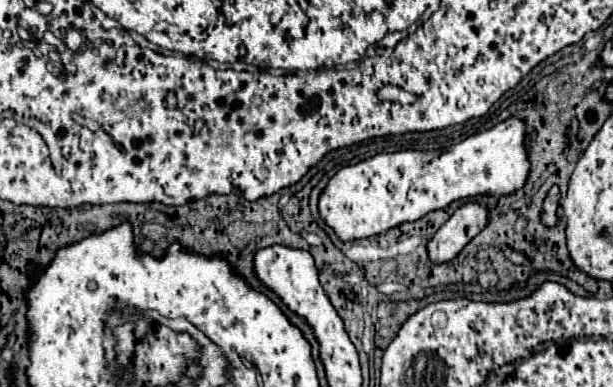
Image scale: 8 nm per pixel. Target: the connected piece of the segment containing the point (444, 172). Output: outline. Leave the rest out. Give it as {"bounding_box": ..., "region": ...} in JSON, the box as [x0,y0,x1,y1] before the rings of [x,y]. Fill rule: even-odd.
{"bounding_box":[317,117,529,241],"region":[[[509,117],[447,151],[379,153],[355,165],[341,167],[321,191],[317,207],[321,219],[341,241],[355,241],[379,235],[407,221],[417,221],[429,211],[445,209],[457,199],[511,195],[525,185],[527,177],[529,157],[525,147],[525,121]]]}

